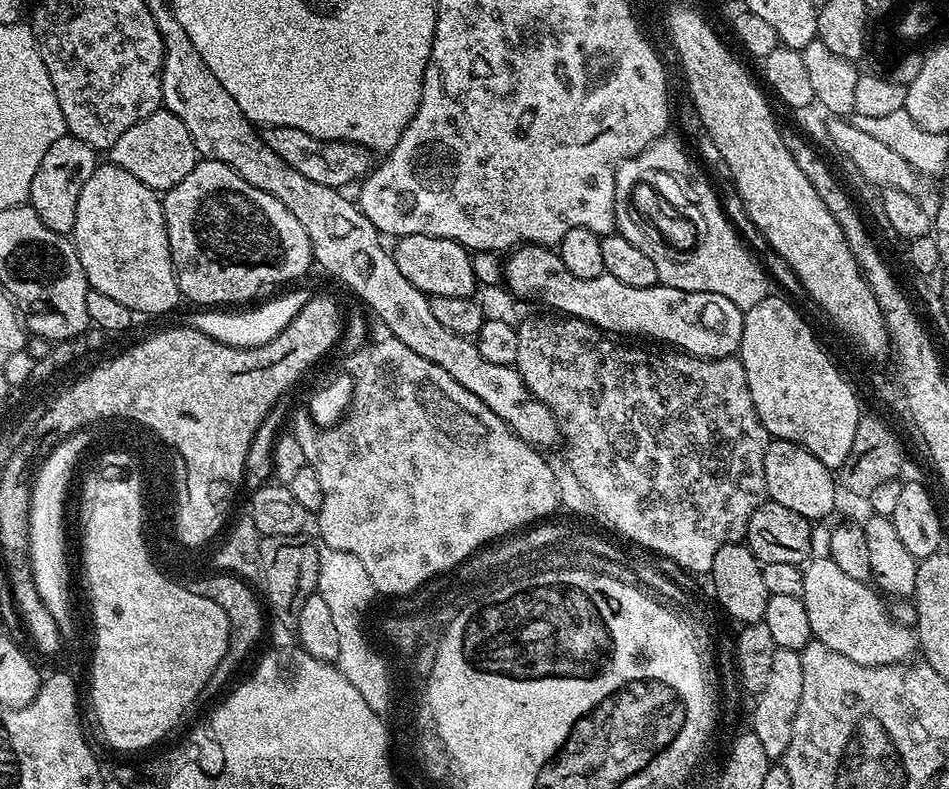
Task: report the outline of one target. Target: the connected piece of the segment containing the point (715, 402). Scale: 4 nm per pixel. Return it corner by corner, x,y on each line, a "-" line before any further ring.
547,314
548,316
529,315
527,320
522,321
518,326
518,358
515,362
515,369
520,373
524,380
525,387
528,388
532,396
538,402
542,402
550,410
550,414
556,420
556,425
560,428
560,438
562,448
568,451
568,468
567,471
578,482
585,487
586,494
592,499
592,507
596,512
600,511
600,516
617,532
620,536
625,536
628,540
633,540
636,544
641,544
644,548
649,548
652,552
657,552
660,556
665,556
668,560
673,560
680,568
685,568
688,572
704,572
711,573
712,563
714,562
714,554
718,554
718,550
722,550
722,546
727,544
741,543
747,537
748,523
754,514
754,510
758,510
758,506
763,504
768,491
766,490
766,470
764,469
764,459
766,458
766,450
770,443
770,437
762,426
762,422
758,418
758,414
754,410
754,402
750,398
750,386
746,382
746,370
742,366
742,362
736,356
724,356
721,360
704,360
700,356
689,356
686,352
679,350
660,350
664,352
651,352
648,348
631,348
631,343
620,342
624,344
615,344
611,335
600,331
594,324
588,324
584,320
575,318
565,318
560,314

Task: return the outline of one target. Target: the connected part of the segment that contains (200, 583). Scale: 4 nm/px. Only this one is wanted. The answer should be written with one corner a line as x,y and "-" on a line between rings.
231,574
215,575
204,576
201,580
200,578
193,579
192,590
194,594
202,594
202,598
210,598
210,602
222,606
222,614
226,614
228,619
228,653
224,655
222,662
218,662
214,674
210,674
206,686
200,691
200,700
204,702
212,699
215,701
229,687
228,679
239,670
240,663
251,654
252,647
259,642
260,635
264,632
264,616
266,620
265,605
258,595
257,589
255,592
251,588
253,585
247,579

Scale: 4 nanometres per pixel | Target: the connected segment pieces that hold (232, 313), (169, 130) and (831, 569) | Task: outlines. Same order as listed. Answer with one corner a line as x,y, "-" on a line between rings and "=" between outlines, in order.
300,288
282,294
256,308
246,310
227,310
224,308
196,308
192,313
182,313
176,320
179,327
192,328
199,333
206,334
207,337
214,338
224,345
234,346
235,348
257,348
272,341
294,320
298,311
306,306
312,297
311,290
=
161,110
150,114
150,118
142,118
110,150
111,163
117,164
126,174
134,174
138,182
146,182
146,186
156,189
163,194
174,187
198,163
198,153
194,142
190,138
190,130
182,126
182,122
174,113
=
831,558
809,559
803,565
804,573
804,594
803,601
806,606
806,615
810,617
810,630
813,637
820,640
830,650
838,650
838,654
846,654
850,662
858,662
862,666
882,666
883,664
903,664
913,659
912,655
917,655
918,641
915,631
911,627
903,628
900,624
895,624
888,617
886,609
880,605
881,597
875,591
871,592
865,581
858,578
850,578
842,566
838,566

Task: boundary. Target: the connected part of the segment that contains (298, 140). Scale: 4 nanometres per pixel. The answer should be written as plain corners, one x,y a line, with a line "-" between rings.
265,127
262,135
266,146
270,146
270,150
274,150
274,154
286,162
286,166
294,166
298,174
310,178
310,182
318,182
318,186
347,189
347,184
355,185
363,181
374,167
373,153
360,144
351,144
345,140
319,140
297,128

